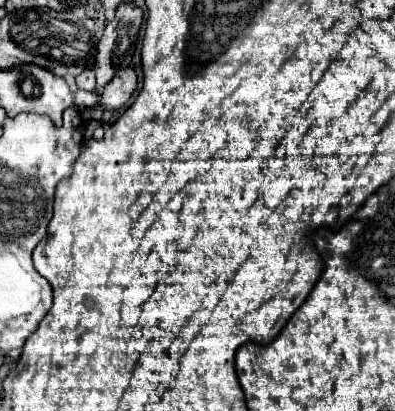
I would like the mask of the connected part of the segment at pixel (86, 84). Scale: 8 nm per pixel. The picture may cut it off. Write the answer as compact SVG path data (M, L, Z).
M91 68L85 70L83 74L79 74L79 76L75 78L75 82L77 82L77 86L79 86L81 90L95 90L95 74L93 74L93 70L91 70Z

